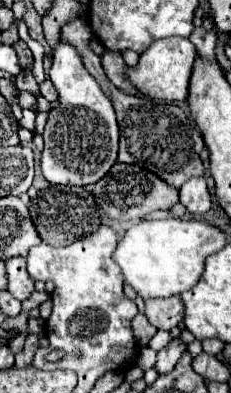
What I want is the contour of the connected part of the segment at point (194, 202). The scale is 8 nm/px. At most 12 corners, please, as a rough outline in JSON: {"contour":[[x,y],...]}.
{"contour":[[190,178],[180,188],[180,204],[190,214],[210,210],[204,178]]}

